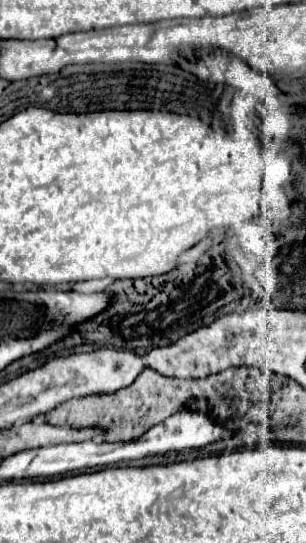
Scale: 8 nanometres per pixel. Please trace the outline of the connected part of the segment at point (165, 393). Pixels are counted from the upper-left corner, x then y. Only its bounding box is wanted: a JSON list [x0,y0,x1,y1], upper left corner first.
[45,369,257,453]

